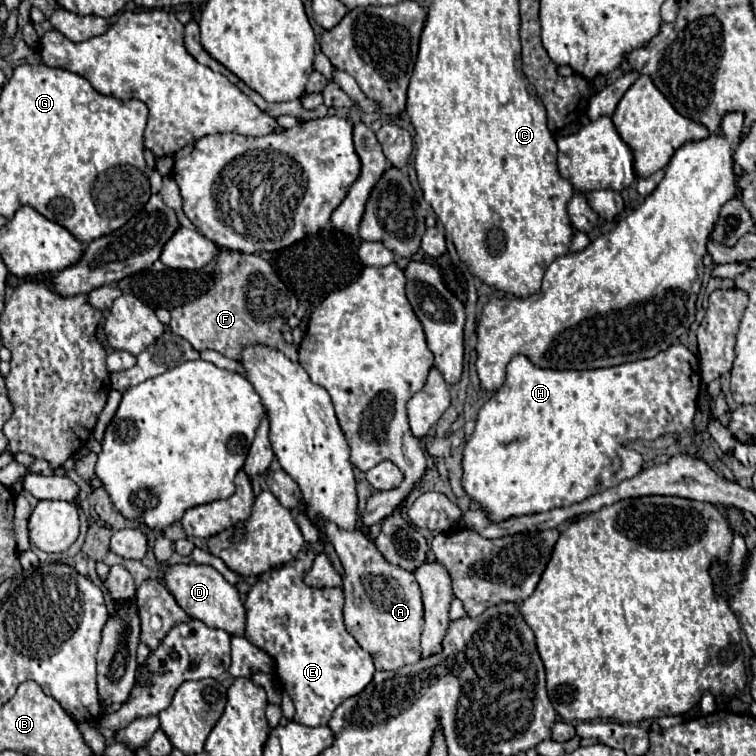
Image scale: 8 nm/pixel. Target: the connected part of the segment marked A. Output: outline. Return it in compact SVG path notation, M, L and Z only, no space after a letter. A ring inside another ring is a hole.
M326 523L330 543L344 565L344 625L348 633L368 651L378 671L396 671L420 659L420 633L424 627L424 607L420 587L412 573L390 565L376 545L362 531L344 531L334 523Z

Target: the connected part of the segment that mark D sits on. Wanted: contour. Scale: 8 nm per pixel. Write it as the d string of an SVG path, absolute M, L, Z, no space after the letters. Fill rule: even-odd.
M172 565L164 577L166 587L178 601L178 605L192 617L204 621L208 627L218 627L230 635L244 635L246 629L246 609L240 599L240 593L230 585L212 565Z

